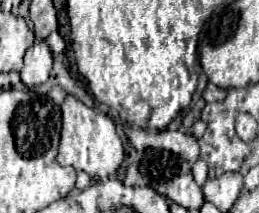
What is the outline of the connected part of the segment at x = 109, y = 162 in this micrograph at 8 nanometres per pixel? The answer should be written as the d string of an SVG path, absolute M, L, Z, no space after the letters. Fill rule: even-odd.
M72 94L64 98L60 108L62 108L62 140L60 140L58 162L62 166L74 166L76 170L90 174L90 178L94 180L106 180L114 176L124 162L124 146L116 132L114 120L86 106L82 100L78 100Z

